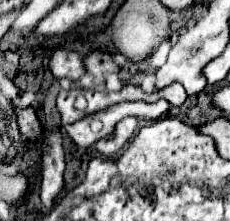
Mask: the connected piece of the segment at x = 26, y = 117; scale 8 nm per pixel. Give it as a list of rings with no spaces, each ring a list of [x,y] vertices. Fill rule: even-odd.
[[[29,106],[25,110],[19,110],[17,112],[17,120],[19,120],[19,128],[21,128],[21,134],[27,138],[27,140],[35,140],[39,138],[43,132],[41,132],[41,124],[37,120],[37,114],[35,110]]]

